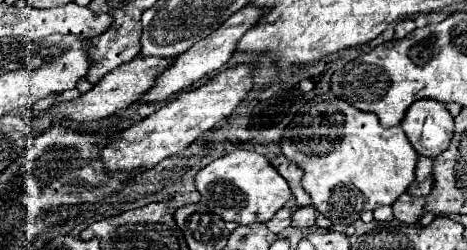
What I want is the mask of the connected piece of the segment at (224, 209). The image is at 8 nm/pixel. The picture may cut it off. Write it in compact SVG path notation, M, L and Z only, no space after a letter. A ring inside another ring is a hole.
M237 149L231 151L195 175L195 187L201 193L201 201L209 205L225 221L235 221L237 225L265 223L273 213L277 213L291 197L287 181L277 173L277 169L259 153Z

